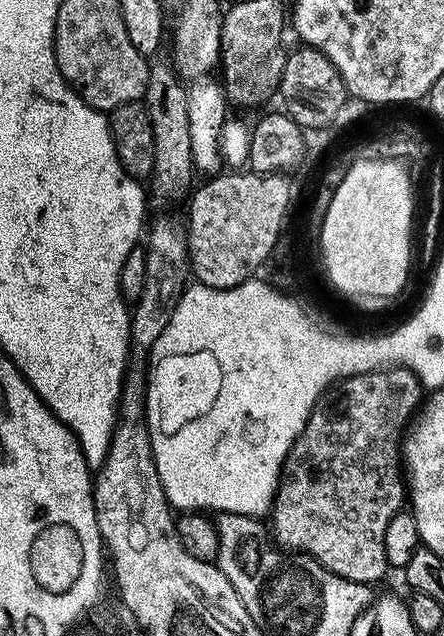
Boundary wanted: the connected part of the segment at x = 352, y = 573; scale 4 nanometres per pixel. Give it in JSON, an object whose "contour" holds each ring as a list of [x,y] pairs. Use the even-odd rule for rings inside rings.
{"contour":[[[384,367],[381,371],[369,371],[341,380],[333,394],[310,412],[304,429],[294,438],[286,465],[282,468],[278,491],[269,508],[268,527],[279,548],[310,555],[320,565],[348,581],[377,585],[388,572],[384,557],[384,533],[388,530],[388,521],[392,521],[392,517],[404,507],[400,444],[412,416],[423,402],[424,388],[408,368]]]}

